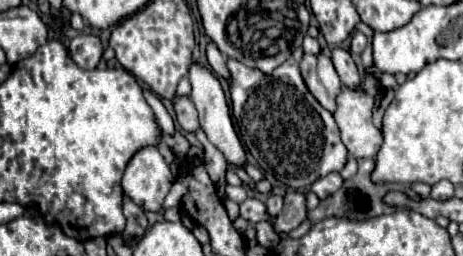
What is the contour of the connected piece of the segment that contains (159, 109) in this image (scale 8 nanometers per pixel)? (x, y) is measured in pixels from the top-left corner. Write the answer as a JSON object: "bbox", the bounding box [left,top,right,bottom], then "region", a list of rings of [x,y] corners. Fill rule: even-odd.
{"bbox":[143,90,175,135],"region":[[[150,90],[143,92],[144,97],[151,106],[160,128],[168,135],[173,135],[175,132],[174,121],[161,99]]]}

